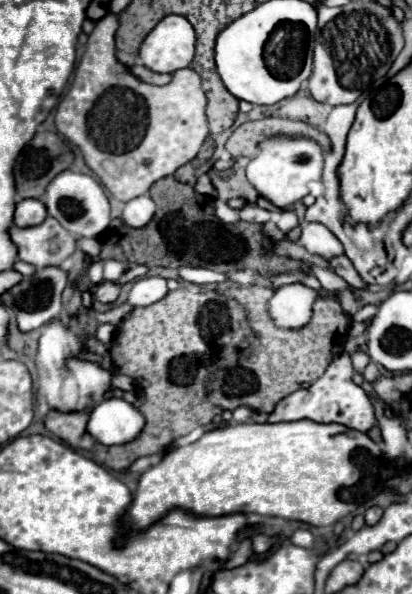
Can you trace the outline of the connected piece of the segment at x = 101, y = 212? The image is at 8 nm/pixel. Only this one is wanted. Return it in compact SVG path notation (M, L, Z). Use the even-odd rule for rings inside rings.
M73 170L59 172L49 182L41 200L47 206L47 214L53 216L65 230L69 230L73 234L97 238L99 234L103 234L109 228L109 222L111 222L109 200L103 192L103 186L89 174L81 174L81 172L73 172Z

